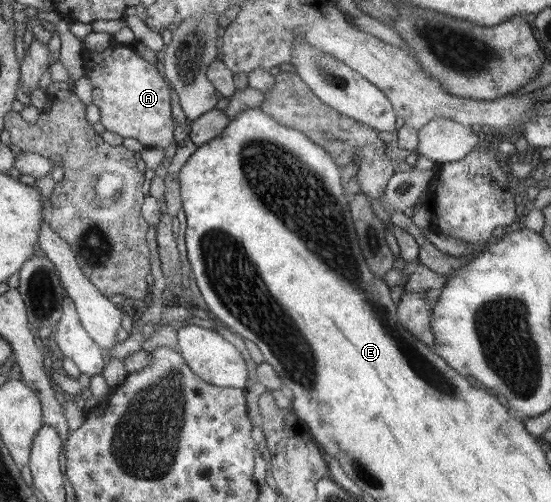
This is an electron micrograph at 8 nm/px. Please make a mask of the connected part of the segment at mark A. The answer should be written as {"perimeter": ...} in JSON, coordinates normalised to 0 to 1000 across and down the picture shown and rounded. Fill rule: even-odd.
{"perimeter":[[[200,86],[185,104],[152,112],[152,135],[167,173],[165,203],[180,219],[180,243],[192,263],[214,267],[221,277],[241,275],[260,295],[301,297],[319,287],[312,269],[309,229],[309,175],[303,163],[261,124],[236,90]]]}

